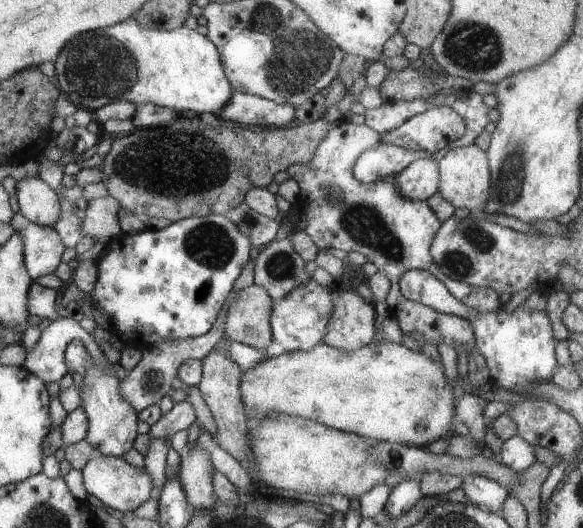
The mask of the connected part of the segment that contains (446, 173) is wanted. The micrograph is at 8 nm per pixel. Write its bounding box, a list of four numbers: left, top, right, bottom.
[437,143,491,211]

